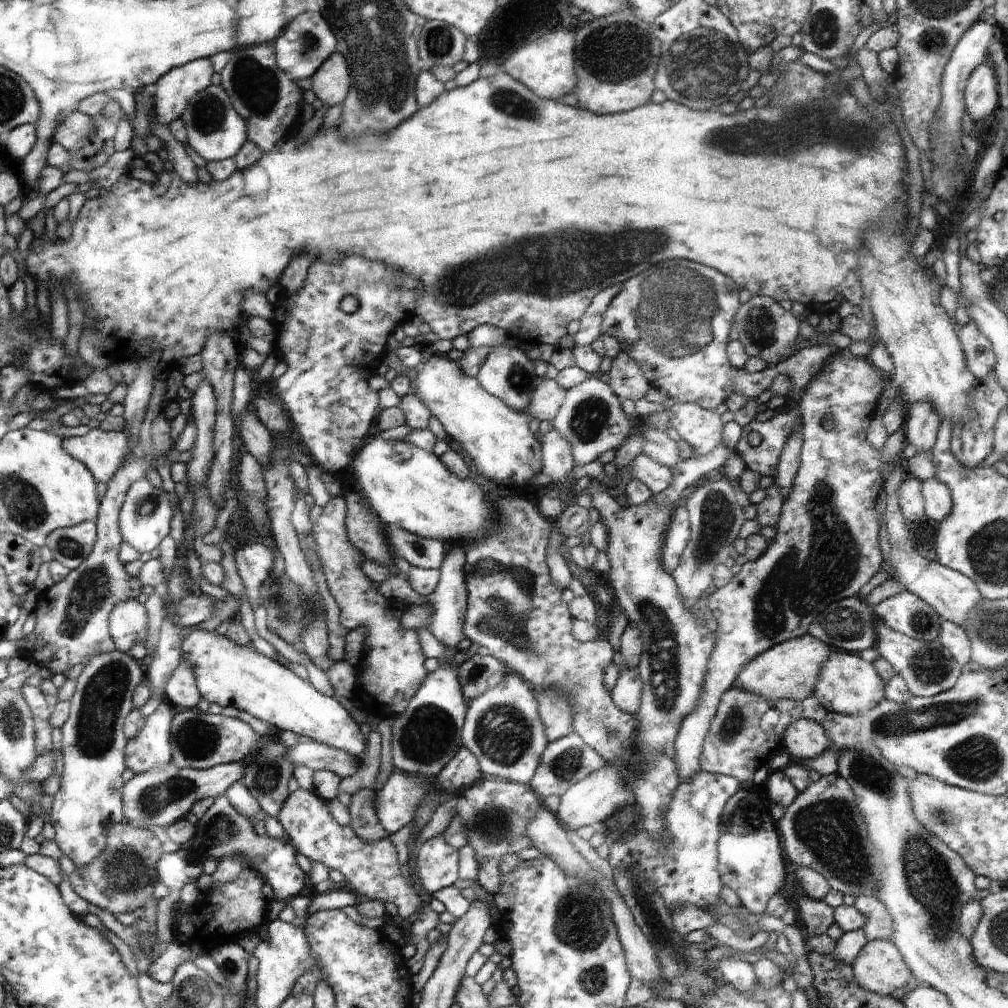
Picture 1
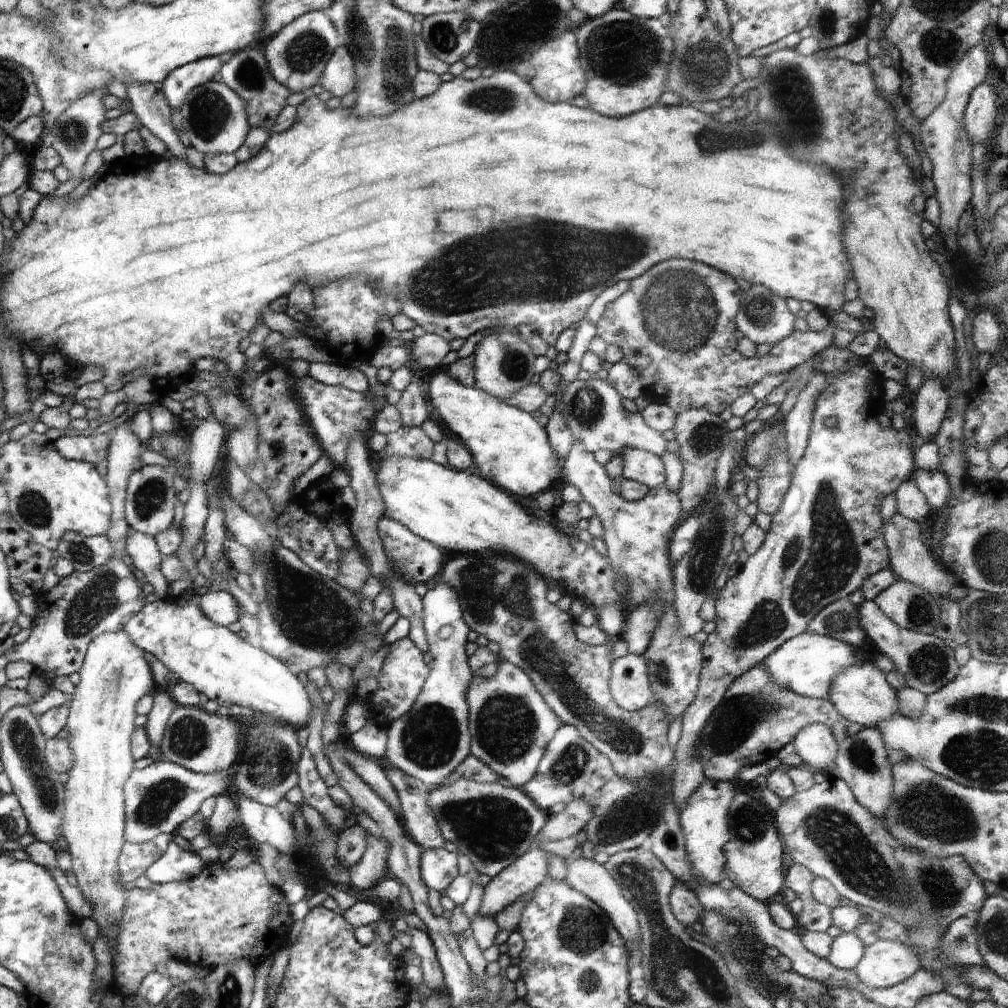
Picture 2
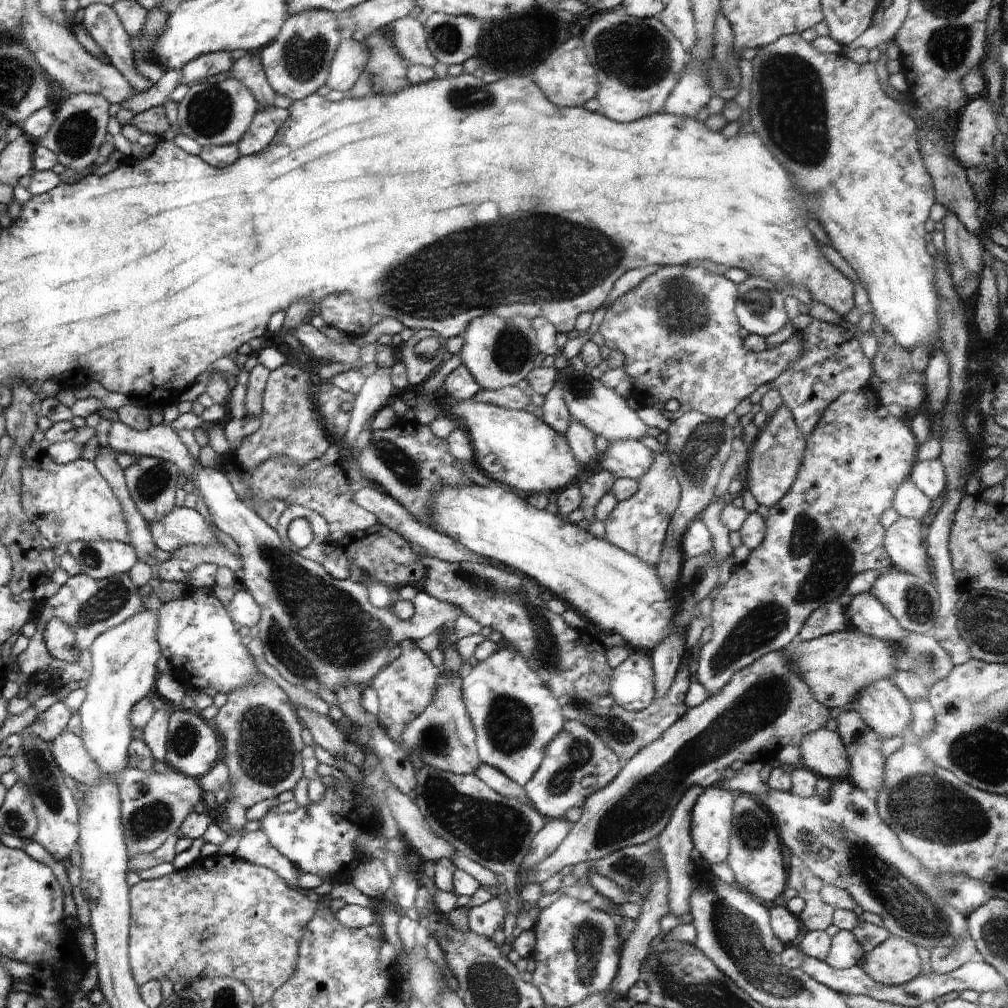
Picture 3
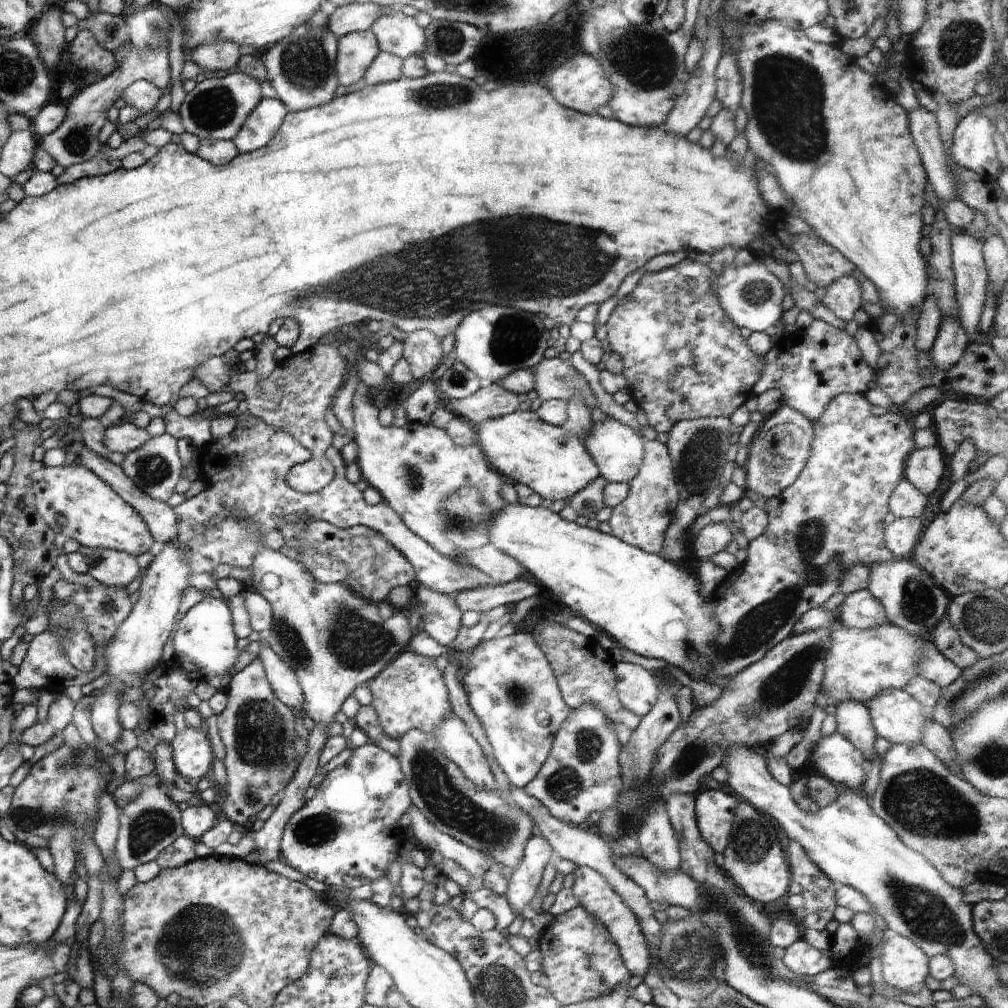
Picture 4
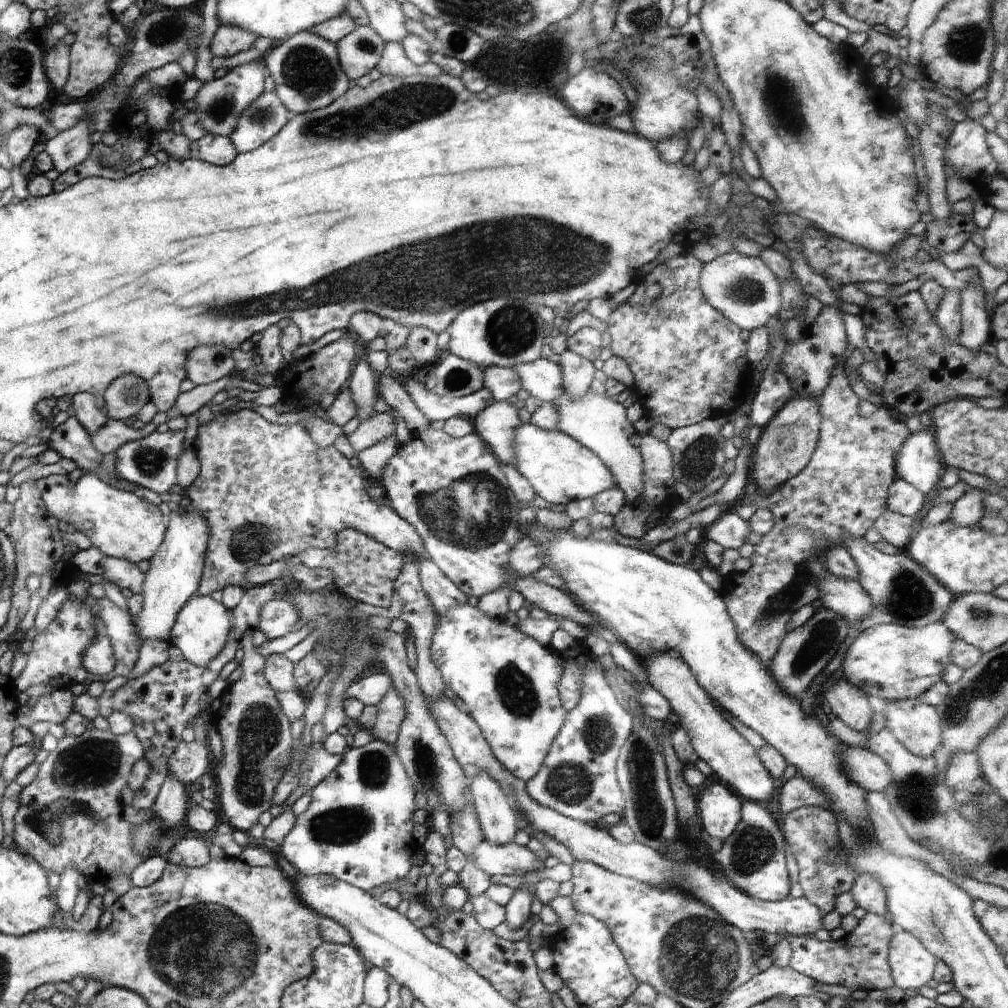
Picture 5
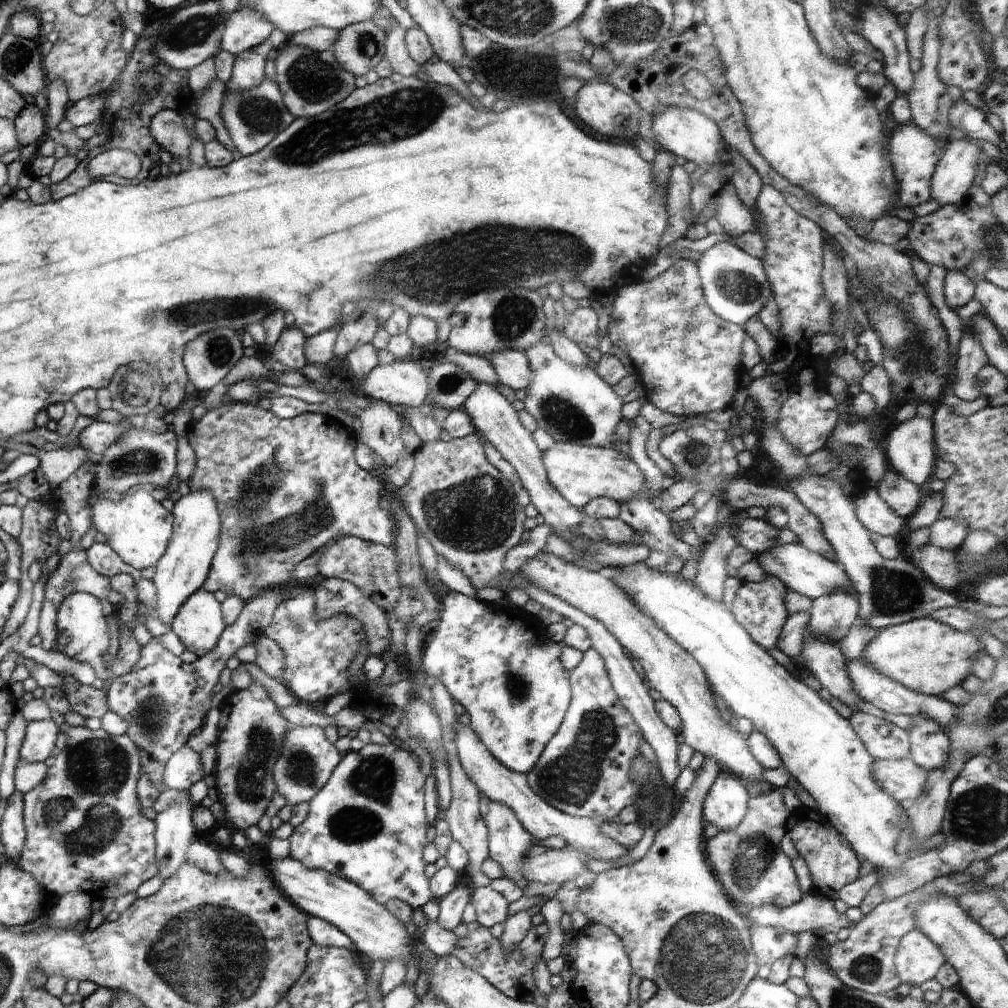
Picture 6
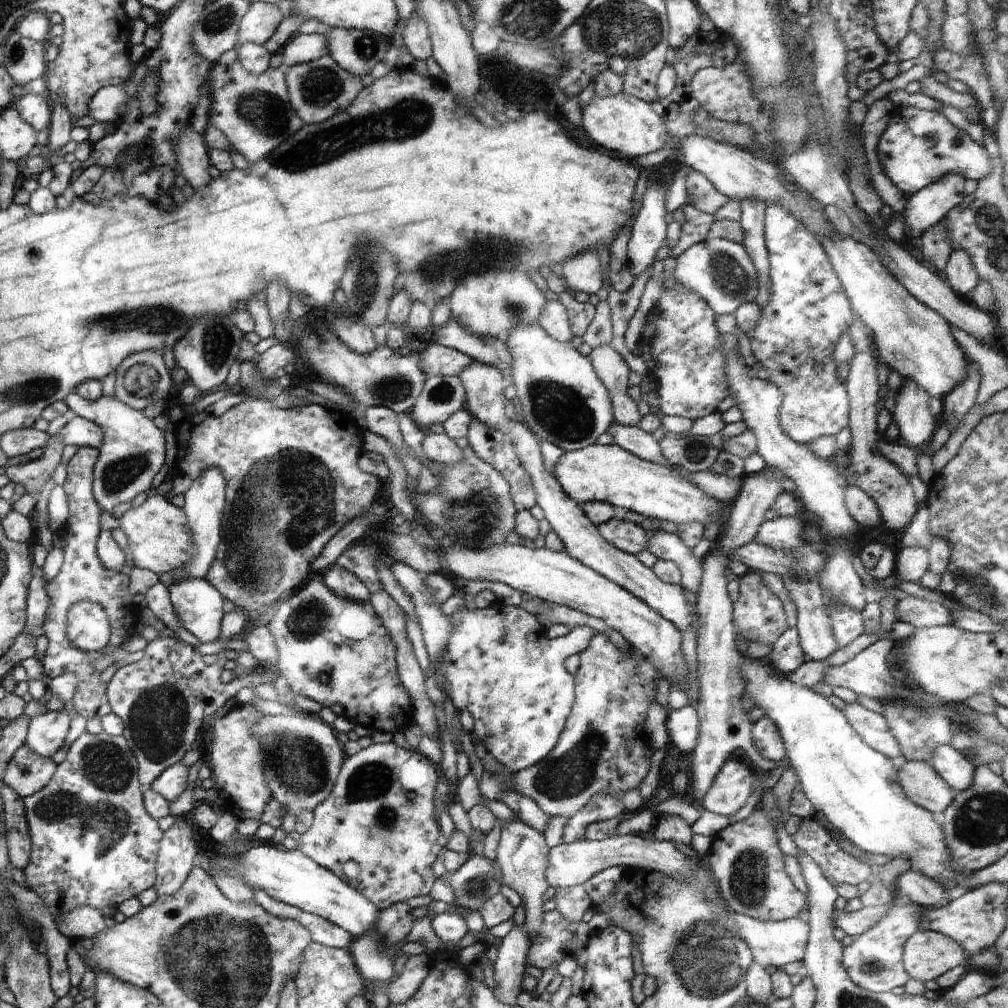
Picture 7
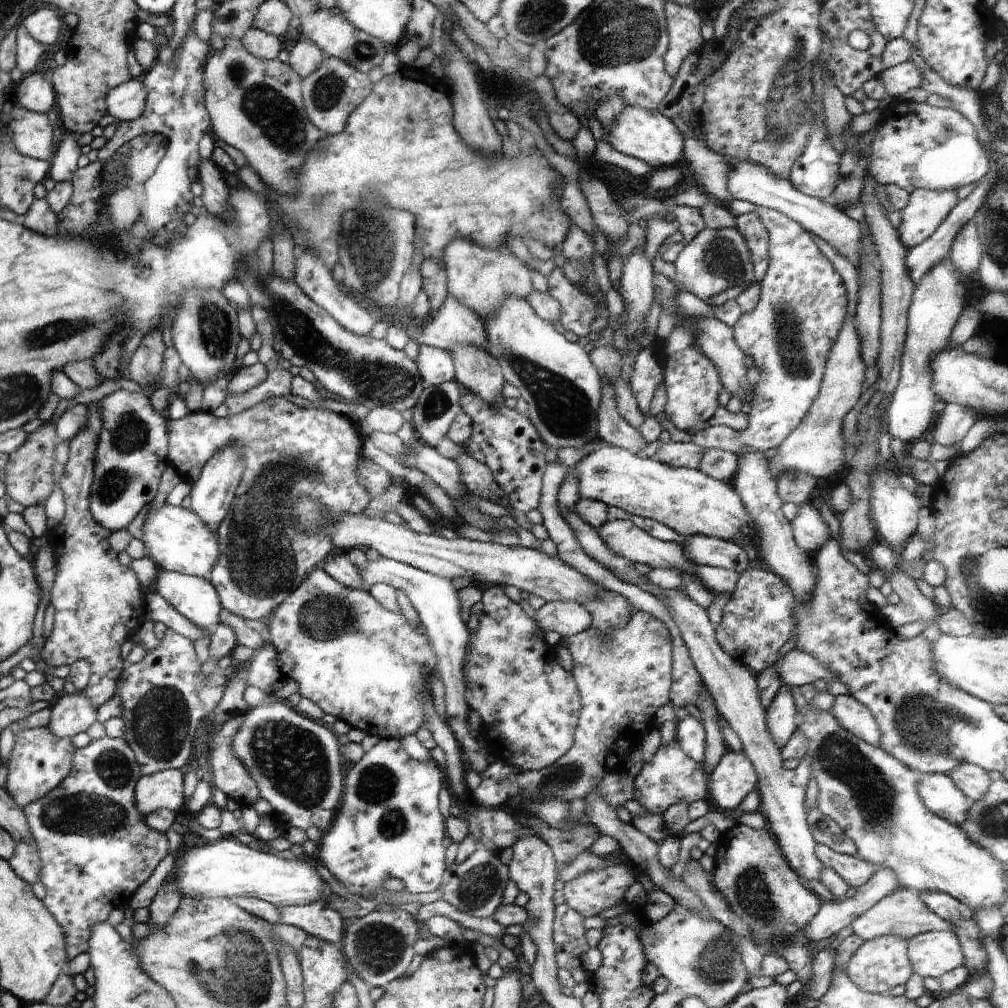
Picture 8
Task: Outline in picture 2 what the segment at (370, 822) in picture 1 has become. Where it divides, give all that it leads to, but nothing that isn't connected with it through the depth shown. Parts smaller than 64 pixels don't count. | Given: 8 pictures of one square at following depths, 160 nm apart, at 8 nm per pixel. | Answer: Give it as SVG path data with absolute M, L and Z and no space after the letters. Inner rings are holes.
M366 834L366 849L360 862L350 868L351 884L360 890L369 890L383 877L388 877L387 841L382 836Z

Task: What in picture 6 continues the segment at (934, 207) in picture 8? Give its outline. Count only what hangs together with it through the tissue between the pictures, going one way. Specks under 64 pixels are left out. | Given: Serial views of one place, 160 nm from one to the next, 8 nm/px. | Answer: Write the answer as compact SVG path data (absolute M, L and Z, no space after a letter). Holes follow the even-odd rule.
M951 139L931 177L930 196L942 205L958 204L976 178L982 148L968 139Z

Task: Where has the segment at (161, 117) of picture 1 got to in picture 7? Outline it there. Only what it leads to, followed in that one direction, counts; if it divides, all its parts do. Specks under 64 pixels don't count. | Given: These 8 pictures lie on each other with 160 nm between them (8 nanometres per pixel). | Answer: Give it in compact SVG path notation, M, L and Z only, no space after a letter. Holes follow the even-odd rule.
M251 2L249 10L238 22L237 42L234 49L244 44L262 44L268 40L278 24L282 22L282 12L278 5L264 2Z

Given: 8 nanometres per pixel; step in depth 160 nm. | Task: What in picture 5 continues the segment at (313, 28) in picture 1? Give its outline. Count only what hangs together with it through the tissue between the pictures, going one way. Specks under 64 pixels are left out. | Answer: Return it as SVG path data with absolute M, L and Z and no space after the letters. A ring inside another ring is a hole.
M311 30L296 33L266 56L265 70L275 82L275 91L282 104L292 114L324 109L348 90L348 76L342 70L337 46Z

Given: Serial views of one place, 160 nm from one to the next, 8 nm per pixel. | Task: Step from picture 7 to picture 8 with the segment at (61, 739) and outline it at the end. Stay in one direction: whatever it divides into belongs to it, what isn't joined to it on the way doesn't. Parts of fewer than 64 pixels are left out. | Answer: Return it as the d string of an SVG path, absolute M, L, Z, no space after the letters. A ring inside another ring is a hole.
M83 691L64 694L56 698L51 705L51 717L48 728L57 737L72 738L96 722L97 708L89 701Z

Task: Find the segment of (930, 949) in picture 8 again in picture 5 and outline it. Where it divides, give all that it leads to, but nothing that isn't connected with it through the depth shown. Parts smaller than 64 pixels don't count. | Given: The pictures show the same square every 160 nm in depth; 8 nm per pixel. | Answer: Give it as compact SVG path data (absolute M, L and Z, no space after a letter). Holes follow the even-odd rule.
M897 929L887 961L896 986L918 991L932 980L938 960L913 934Z

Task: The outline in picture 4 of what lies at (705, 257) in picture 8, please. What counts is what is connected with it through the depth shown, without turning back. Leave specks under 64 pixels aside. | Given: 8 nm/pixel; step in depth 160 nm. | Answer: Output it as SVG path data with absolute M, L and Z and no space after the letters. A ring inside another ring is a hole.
M760 260L726 266L722 272L716 273L716 290L724 312L736 326L747 328L751 332L765 332L767 328L781 320L784 310L782 302L788 291L780 280L768 271Z

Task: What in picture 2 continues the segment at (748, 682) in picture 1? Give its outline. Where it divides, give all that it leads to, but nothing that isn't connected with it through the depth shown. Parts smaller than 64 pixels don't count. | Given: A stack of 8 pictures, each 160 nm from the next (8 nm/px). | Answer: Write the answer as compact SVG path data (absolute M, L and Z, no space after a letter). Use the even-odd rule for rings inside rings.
M806 632L784 642L773 654L764 658L761 665L776 682L776 686L782 686L804 698L828 699L834 678L846 668L857 666L857 652L854 646L842 640Z

